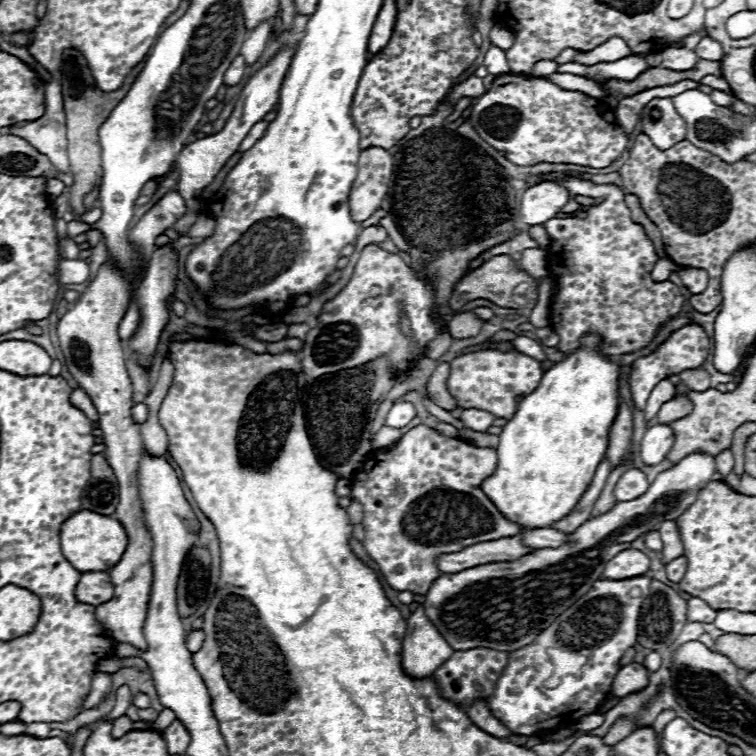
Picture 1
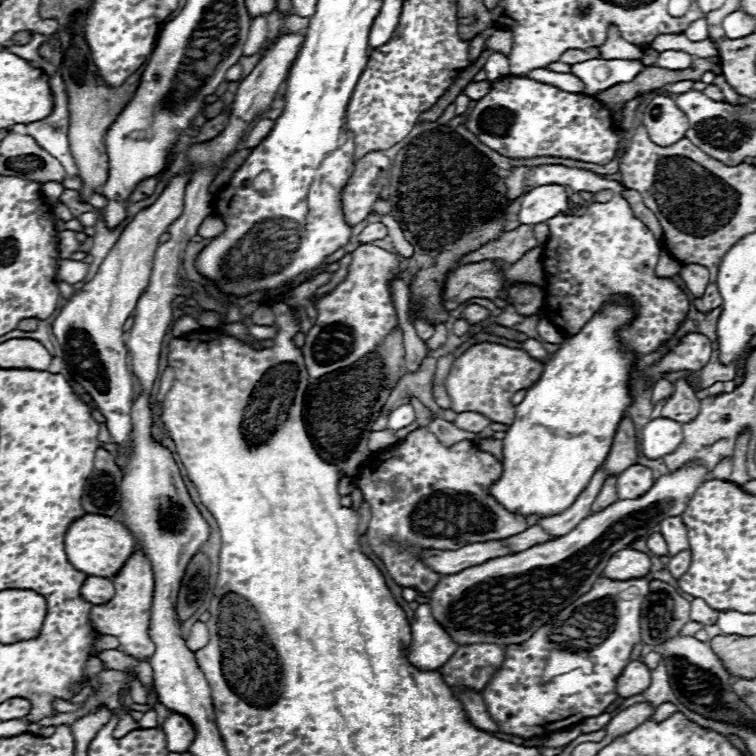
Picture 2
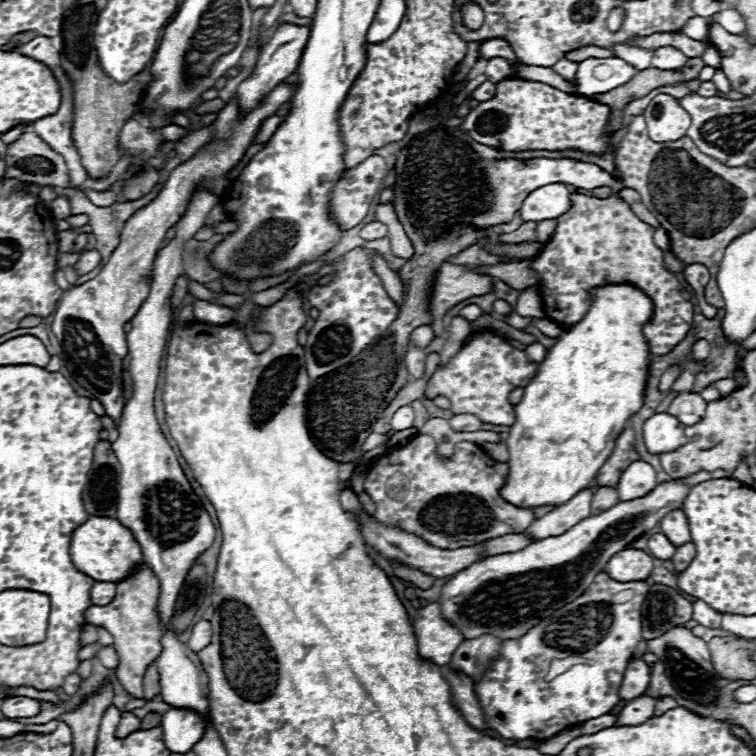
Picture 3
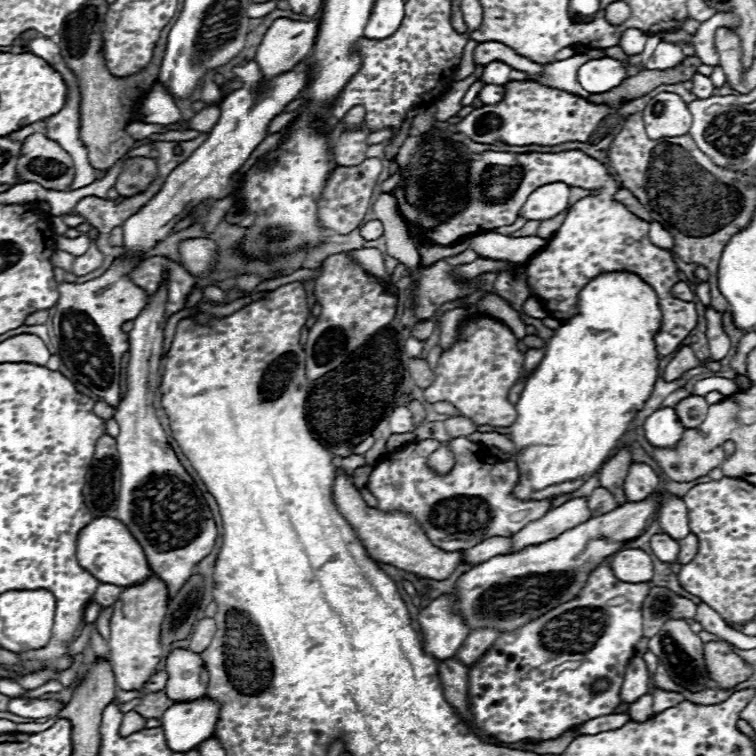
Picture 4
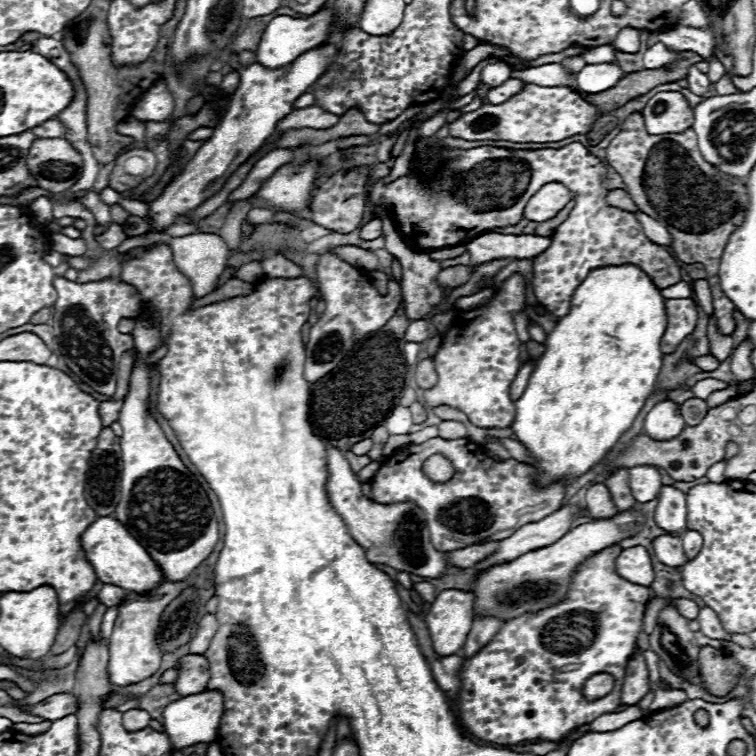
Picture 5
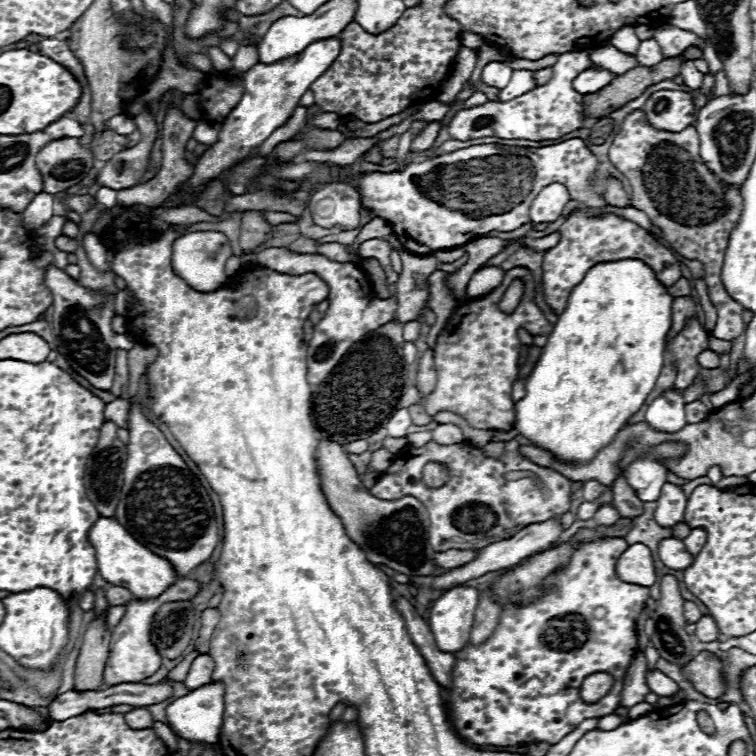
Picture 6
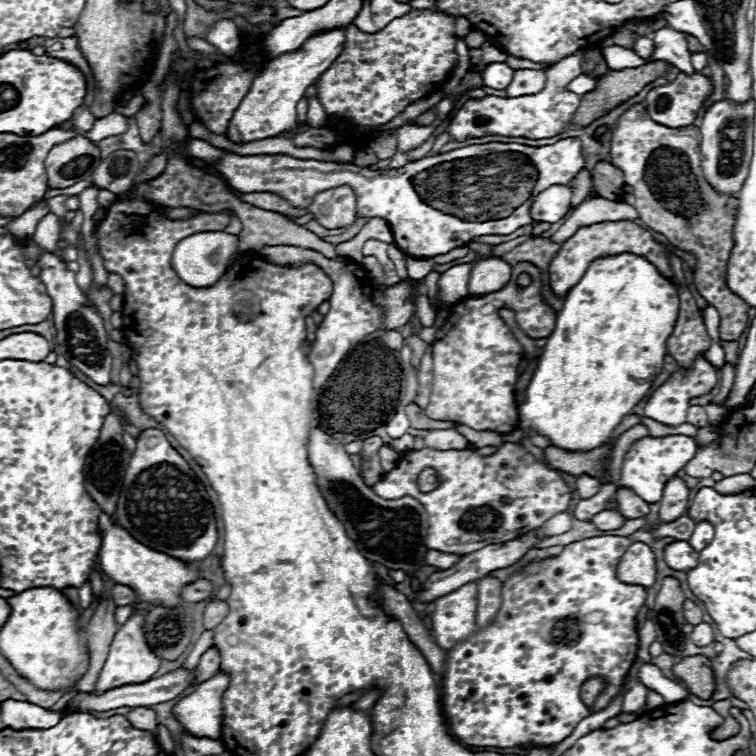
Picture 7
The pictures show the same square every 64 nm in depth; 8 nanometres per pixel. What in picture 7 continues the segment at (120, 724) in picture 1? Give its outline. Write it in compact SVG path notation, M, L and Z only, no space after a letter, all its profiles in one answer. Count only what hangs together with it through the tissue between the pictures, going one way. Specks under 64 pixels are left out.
M138 706L138 708L132 708L128 714L126 714L128 722L132 726L136 726L138 730L148 730L148 732L154 732L158 734L158 724L156 724L156 714L152 708L146 708L146 706Z

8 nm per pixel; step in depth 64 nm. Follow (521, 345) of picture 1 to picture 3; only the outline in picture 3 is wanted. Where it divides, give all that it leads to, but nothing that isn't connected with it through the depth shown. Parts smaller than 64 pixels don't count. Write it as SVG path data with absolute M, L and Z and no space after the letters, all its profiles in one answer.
M530 344L524 351L530 362L542 362L546 354L546 348L542 344Z

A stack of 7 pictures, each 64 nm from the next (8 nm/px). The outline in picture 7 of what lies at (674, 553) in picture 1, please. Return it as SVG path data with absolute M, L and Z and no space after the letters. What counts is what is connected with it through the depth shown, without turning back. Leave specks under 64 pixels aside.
M672 478L666 488L664 488L664 496L658 502L660 504L660 520L664 522L672 522L680 516L686 514L688 508L688 486L682 478Z

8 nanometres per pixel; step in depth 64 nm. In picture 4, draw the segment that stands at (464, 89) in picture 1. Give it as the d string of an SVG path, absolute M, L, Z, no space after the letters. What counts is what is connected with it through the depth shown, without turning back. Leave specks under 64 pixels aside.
M486 84L482 90L480 90L480 94L478 94L478 98L484 102L484 104L498 104L502 98L504 98L504 94L506 94L506 90L504 90L504 86L494 86L494 84Z

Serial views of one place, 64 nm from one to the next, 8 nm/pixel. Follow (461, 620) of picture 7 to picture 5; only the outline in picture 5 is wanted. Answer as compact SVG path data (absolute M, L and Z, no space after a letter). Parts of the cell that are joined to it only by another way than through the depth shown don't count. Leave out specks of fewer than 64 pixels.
M444 590L436 596L424 622L432 634L438 654L456 654L472 628L474 594L464 590Z

